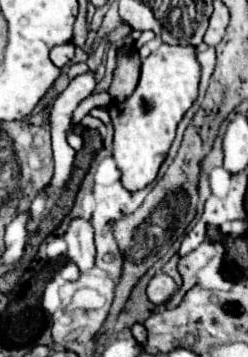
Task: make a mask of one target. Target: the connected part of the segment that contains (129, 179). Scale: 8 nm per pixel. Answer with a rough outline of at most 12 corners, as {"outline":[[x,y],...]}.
{"outline":[[159,45],[107,107],[127,191],[155,181],[197,99],[195,47]]}

